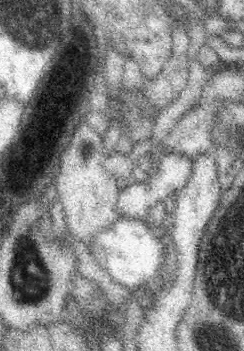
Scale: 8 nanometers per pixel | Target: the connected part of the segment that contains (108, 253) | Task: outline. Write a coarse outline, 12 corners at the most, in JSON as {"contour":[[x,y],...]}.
{"contour":[[120,216],[87,253],[114,283],[152,281],[164,249],[149,220]]}

